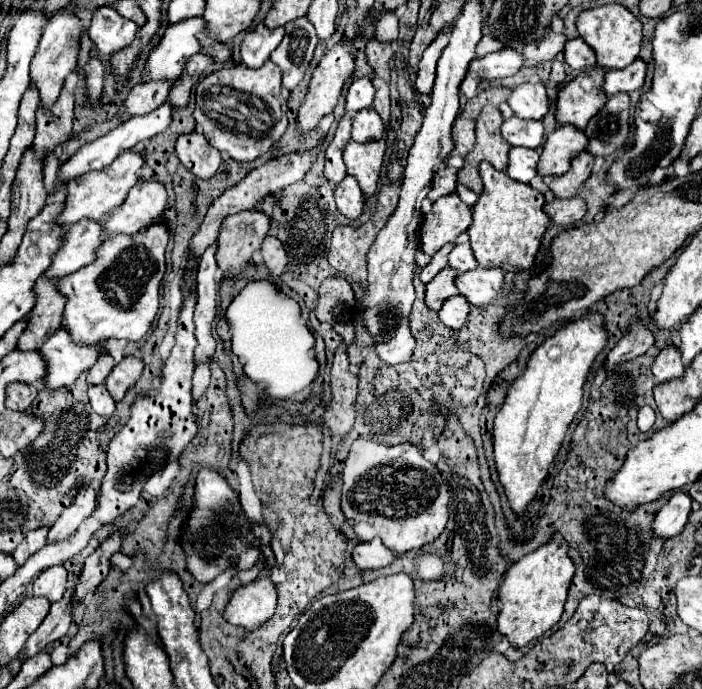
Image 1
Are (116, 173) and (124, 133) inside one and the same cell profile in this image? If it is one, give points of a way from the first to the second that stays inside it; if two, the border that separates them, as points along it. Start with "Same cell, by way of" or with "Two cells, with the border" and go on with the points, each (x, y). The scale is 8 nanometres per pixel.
Two cells, with the border (67, 183), (91, 172), (103, 170), (103, 168), (110, 166), (123, 152), (126, 152), (128, 149), (137, 149)

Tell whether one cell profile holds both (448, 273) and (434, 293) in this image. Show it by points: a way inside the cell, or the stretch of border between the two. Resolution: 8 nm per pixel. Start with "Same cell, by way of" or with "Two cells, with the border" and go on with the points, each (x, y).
Same cell, by way of (440, 283)

